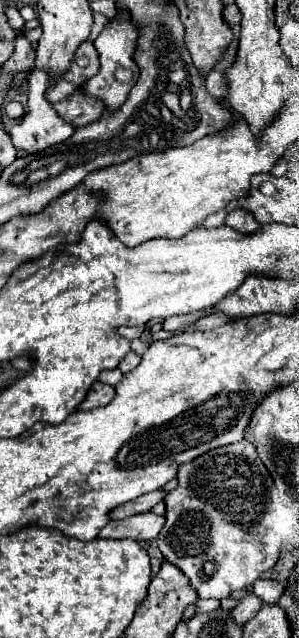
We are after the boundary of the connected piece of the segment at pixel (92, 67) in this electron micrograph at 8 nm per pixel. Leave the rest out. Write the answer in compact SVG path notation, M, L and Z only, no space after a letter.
M85 40L77 52L75 58L71 60L71 70L67 70L67 76L63 76L65 80L73 82L75 86L85 84L91 76L95 76L99 72L99 54L93 46L93 42Z

